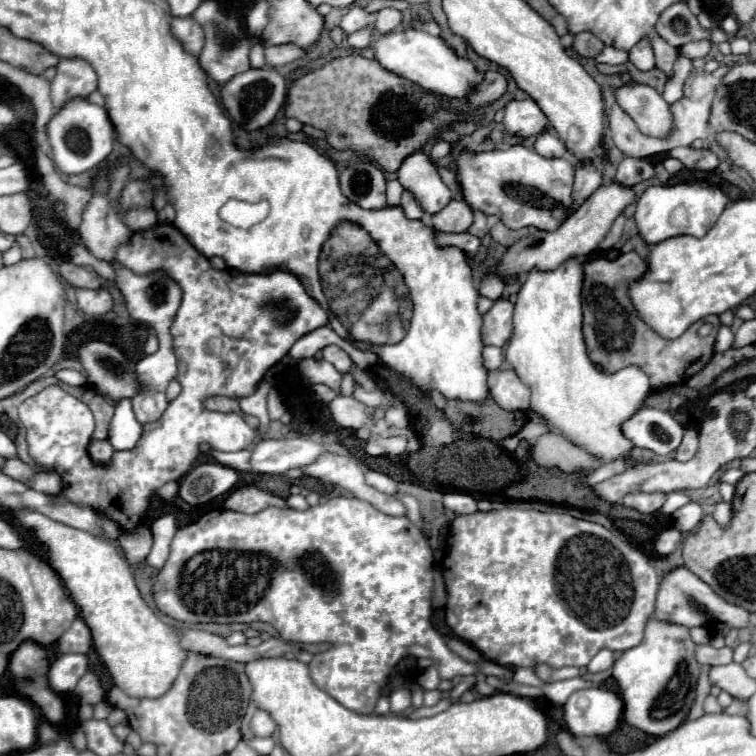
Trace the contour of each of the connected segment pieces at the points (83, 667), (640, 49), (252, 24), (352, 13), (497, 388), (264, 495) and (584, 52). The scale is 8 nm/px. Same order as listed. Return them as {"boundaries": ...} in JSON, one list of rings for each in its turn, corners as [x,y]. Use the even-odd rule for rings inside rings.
{"boundaries":[[[[67,653],[59,655],[49,669],[49,685],[57,693],[71,693],[77,685],[77,681],[87,671],[87,657],[81,653]]],[[[641,39],[631,51],[629,51],[629,61],[639,69],[639,71],[649,71],[655,67],[655,53],[651,47],[649,39]]],[[[257,1],[257,5],[247,15],[247,35],[249,37],[259,37],[261,31],[265,29],[267,21],[269,21],[267,19],[267,3]]],[[[351,7],[349,13],[341,19],[341,29],[349,35],[361,27],[373,27],[375,13],[367,13],[363,7]]],[[[511,369],[495,375],[495,385],[491,381],[491,395],[497,405],[507,411],[525,411],[529,407],[529,389]]],[[[245,485],[235,489],[233,493],[229,493],[229,497],[225,499],[223,507],[231,509],[231,511],[241,511],[241,513],[257,513],[265,507],[281,507],[287,509],[287,501],[283,497],[277,497],[269,491],[263,491],[255,485]]],[[[577,33],[573,39],[571,49],[579,55],[579,57],[597,57],[603,51],[605,43],[595,37],[593,33]]]]}

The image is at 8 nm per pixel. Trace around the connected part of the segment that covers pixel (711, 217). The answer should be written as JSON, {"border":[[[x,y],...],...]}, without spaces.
{"border":[[[677,183],[677,185],[651,185],[643,191],[643,195],[637,201],[635,221],[639,227],[639,233],[647,245],[655,245],[659,241],[665,241],[675,235],[693,235],[703,237],[719,219],[723,209],[727,207],[731,199],[713,185],[707,183]]]}

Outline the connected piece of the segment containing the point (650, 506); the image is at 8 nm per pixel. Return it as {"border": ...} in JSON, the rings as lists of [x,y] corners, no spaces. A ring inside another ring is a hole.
{"border":[[[631,493],[623,499],[623,507],[635,509],[639,513],[655,513],[665,503],[663,493]]]}

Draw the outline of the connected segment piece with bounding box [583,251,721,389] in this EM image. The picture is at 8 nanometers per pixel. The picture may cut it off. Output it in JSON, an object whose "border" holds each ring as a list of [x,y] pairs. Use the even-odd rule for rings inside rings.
{"border":[[[635,251],[619,255],[617,259],[599,257],[599,259],[591,259],[583,263],[583,273],[585,273],[583,315],[587,321],[587,337],[585,337],[587,353],[593,363],[601,365],[609,373],[619,371],[627,365],[639,365],[651,377],[651,383],[657,389],[665,389],[669,385],[685,383],[709,363],[709,359],[713,357],[715,335],[721,323],[717,315],[711,315],[691,325],[691,329],[687,329],[687,333],[683,333],[683,337],[675,341],[659,337],[655,331],[647,329],[647,325],[639,321],[627,297],[629,283],[639,279],[643,271],[645,271],[645,261]],[[707,321],[713,325],[713,331],[707,337],[699,337],[697,331]]]}

